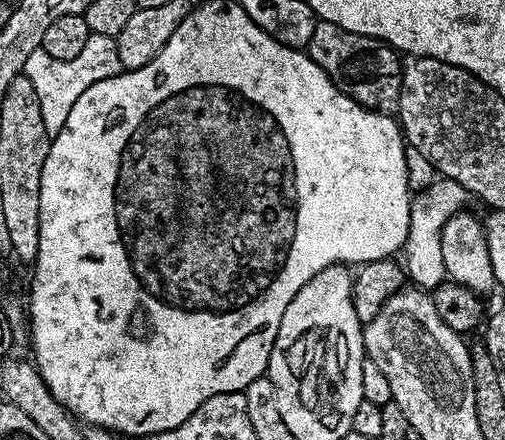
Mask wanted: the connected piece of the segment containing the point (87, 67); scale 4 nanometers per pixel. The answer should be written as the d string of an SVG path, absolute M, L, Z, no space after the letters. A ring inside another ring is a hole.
M90 33L87 42L78 50L76 55L70 57L55 57L48 54L45 48L40 47L27 58L24 75L28 78L39 96L42 111L43 128L49 139L53 139L67 122L71 107L78 101L87 87L94 85L103 78L117 76L123 70L119 60L117 41L107 35Z

